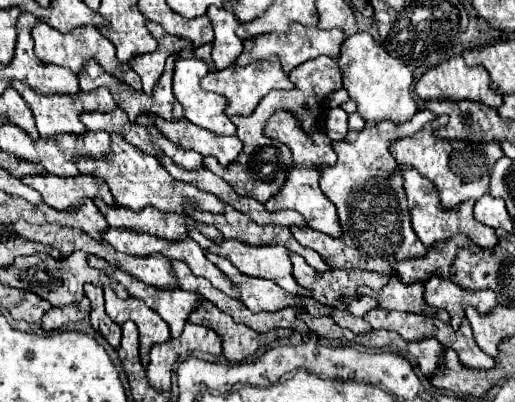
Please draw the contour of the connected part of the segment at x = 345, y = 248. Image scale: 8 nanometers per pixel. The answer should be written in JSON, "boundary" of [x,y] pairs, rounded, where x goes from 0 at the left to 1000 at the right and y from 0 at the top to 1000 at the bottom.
{"boundary":[[[816,271],[788,306],[711,306],[711,316],[691,331],[676,326],[664,351],[649,351],[645,366],[656,386],[649,415],[629,415],[621,435],[621,465],[629,485],[652,510],[664,590],[649,595],[629,580],[606,575],[598,565],[567,565],[567,585],[583,609],[602,614],[625,634],[625,644],[652,669],[683,669],[699,664],[711,674],[730,674],[746,684],[769,684],[765,659],[784,644],[827,634],[827,614],[816,604],[796,560],[796,530],[788,485],[781,470],[777,430],[761,430],[773,420],[773,405],[761,396],[753,366],[769,346],[800,341],[827,306],[843,301],[843,281],[831,271]]]}

